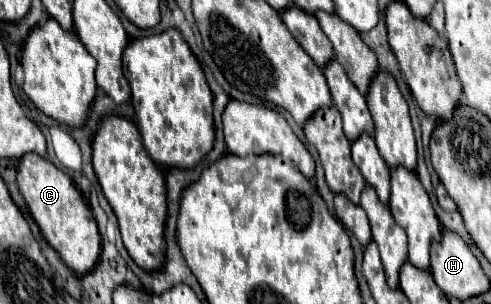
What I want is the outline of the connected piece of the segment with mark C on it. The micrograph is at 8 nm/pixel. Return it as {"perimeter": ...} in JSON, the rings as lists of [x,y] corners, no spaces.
{"perimeter":[[[26,154],[18,166],[18,188],[30,208],[32,218],[40,226],[48,244],[58,252],[62,262],[76,274],[90,272],[100,256],[100,234],[90,204],[74,186],[72,178],[38,154]]]}

